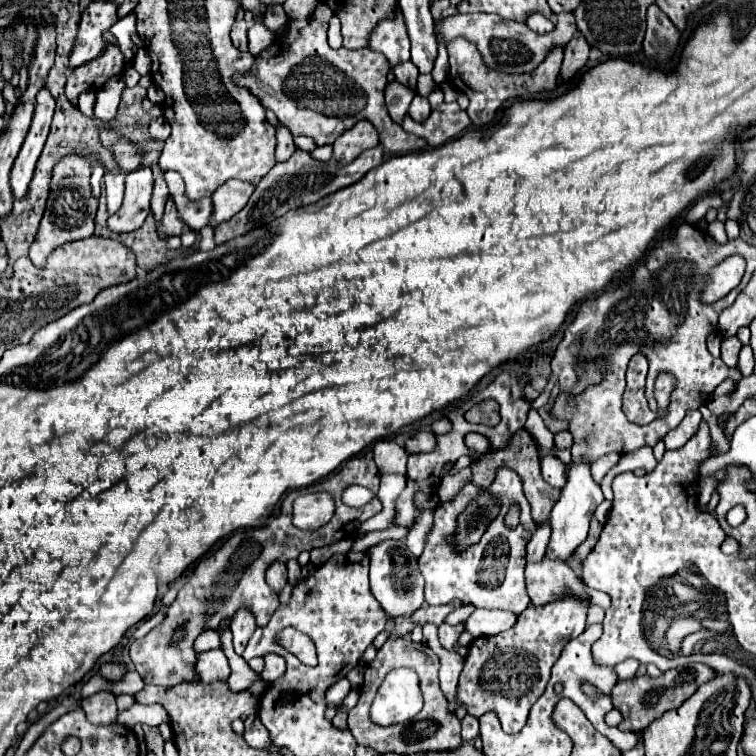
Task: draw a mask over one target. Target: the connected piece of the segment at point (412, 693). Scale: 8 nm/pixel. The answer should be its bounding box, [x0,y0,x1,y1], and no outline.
[371,669,421,725]

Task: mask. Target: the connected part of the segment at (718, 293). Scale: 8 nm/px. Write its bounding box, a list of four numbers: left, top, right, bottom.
[699,255,745,303]

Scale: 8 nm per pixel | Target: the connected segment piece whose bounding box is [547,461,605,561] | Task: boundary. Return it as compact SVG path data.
M571 461L569 465L569 471L567 471L567 485L563 487L561 491L561 499L555 503L553 511L551 511L551 541L549 541L549 547L547 547L547 557L549 559L561 559L561 561L567 561L573 551L587 539L587 529L589 529L589 517L593 515L595 507L599 503L603 503L603 493L601 493L601 487L599 483L595 483L595 479L591 477L591 471L589 471L591 463L587 461Z

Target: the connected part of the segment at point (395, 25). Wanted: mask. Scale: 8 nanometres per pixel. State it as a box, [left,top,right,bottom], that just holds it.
[369,9,411,65]

